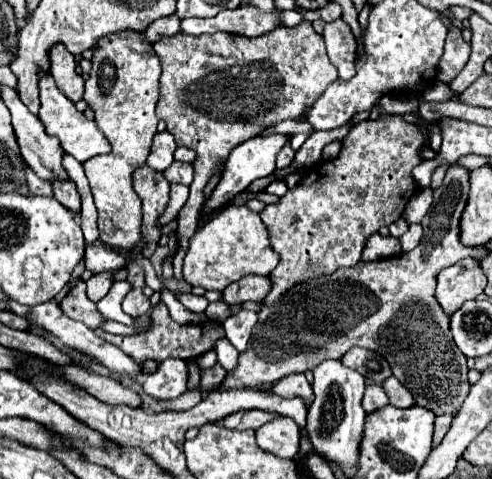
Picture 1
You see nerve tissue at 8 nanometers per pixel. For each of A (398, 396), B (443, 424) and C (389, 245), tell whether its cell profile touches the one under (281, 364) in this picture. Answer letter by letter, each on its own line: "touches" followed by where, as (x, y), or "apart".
A: touches (404, 387)
B: touches (444, 414)
C: touches (381, 258)

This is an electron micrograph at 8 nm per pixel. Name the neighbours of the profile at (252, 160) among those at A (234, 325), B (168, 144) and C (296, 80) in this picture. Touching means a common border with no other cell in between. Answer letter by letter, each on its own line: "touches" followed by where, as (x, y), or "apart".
A: apart
B: apart
C: touches (234, 148)

